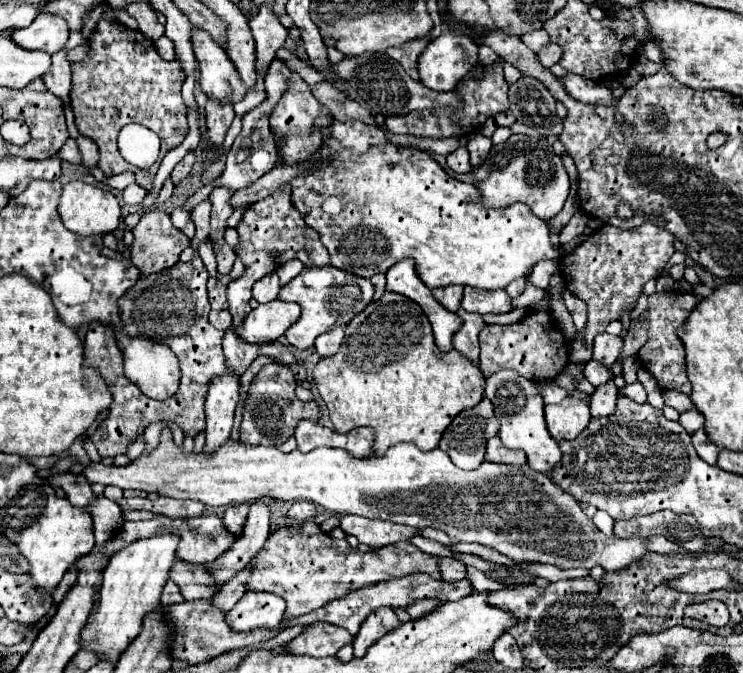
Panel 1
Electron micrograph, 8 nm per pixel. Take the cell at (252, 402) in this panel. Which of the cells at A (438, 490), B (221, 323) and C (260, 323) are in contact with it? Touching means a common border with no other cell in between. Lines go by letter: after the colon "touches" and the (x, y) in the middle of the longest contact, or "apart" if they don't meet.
A: touches (258, 444)
B: apart
C: apart

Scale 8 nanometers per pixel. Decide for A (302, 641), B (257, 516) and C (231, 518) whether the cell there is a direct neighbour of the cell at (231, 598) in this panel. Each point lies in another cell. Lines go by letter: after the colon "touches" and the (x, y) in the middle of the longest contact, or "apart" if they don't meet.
A: apart
B: touches (232, 577)
C: apart

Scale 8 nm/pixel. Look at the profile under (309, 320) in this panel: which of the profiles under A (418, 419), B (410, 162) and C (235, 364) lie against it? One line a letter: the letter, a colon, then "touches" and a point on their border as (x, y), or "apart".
A: touches (358, 313)
B: touches (349, 271)
C: apart

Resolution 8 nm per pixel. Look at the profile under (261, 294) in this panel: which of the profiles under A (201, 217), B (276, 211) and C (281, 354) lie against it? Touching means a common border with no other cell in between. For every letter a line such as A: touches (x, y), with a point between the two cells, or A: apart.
A: apart
B: touches (258, 279)
C: apart

